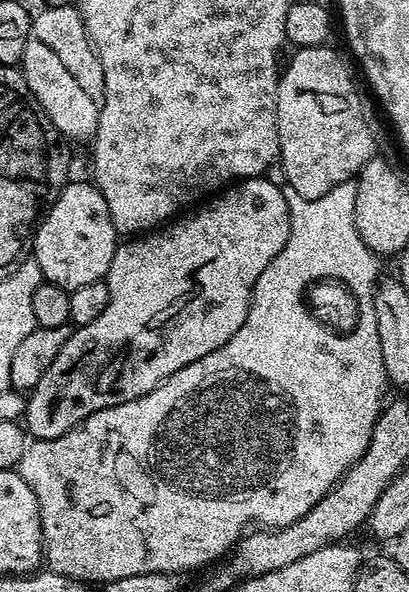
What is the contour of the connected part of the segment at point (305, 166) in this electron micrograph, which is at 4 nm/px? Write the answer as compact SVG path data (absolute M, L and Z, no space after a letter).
M319 45L318 47L306 47L305 49L296 49L293 57L289 59L288 66L283 66L276 92L276 122L278 123L278 135L280 136L280 155L279 164L284 164L284 177L288 180L287 188L293 193L302 195L306 199L318 199L326 195L326 191L334 191L338 183L346 183L353 180L359 174L359 171L367 161L371 161L377 152L376 141L372 138L372 129L368 126L368 121L364 118L364 105L360 102L360 93L356 90L356 81L352 78L352 73L348 70L348 65L332 50L328 45Z

